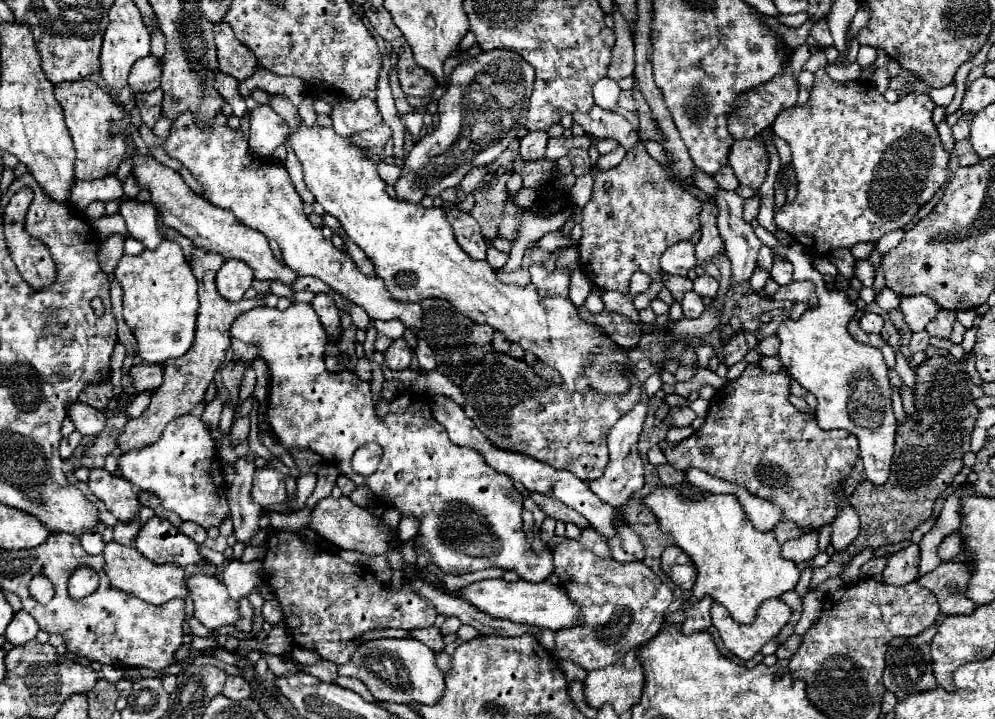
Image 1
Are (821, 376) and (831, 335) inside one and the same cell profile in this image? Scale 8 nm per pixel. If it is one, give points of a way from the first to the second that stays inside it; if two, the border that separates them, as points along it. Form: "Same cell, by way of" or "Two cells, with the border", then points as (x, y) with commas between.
Same cell, by way of (818, 355)

